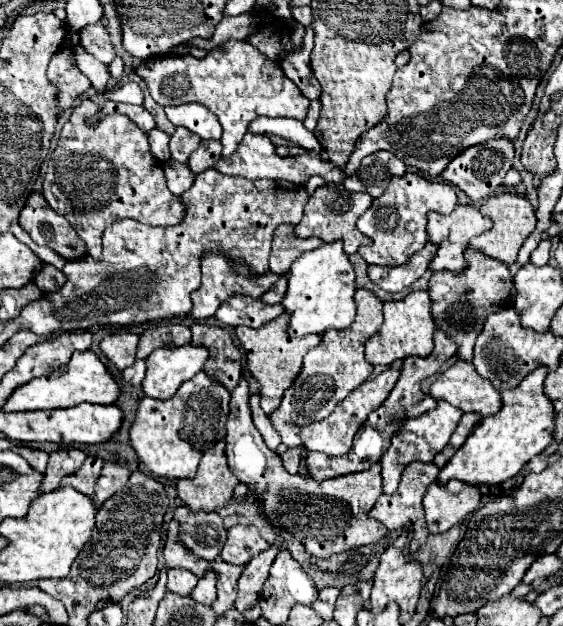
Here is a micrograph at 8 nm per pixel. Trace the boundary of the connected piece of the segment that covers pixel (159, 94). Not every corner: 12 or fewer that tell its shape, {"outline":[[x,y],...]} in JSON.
{"outline":[[244,40],[156,56],[136,74],[160,106],[200,102],[232,156],[258,116],[310,100]]}

